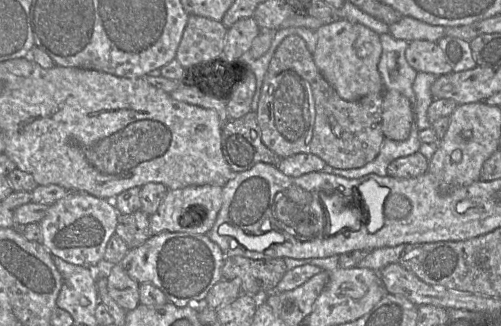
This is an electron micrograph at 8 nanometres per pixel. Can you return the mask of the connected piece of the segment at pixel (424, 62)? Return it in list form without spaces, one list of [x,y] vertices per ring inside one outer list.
[[[427,40],[409,42],[405,51],[405,58],[417,72],[431,73],[437,77],[453,72],[436,42]]]

